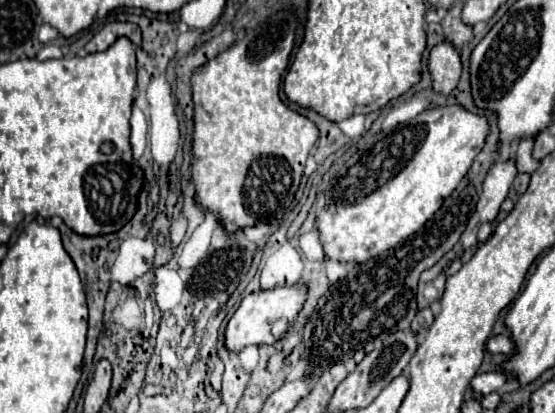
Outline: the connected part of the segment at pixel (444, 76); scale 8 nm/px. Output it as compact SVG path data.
M442 41L430 49L428 67L432 73L434 89L438 93L448 95L458 85L460 75L462 75L460 51L450 41Z

